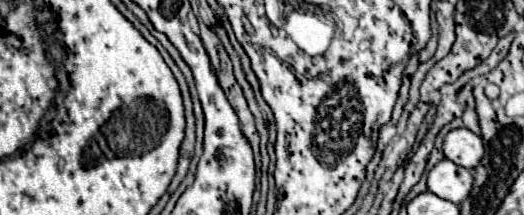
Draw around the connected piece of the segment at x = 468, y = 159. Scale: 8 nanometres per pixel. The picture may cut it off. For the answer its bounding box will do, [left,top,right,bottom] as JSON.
[444,129,484,169]

